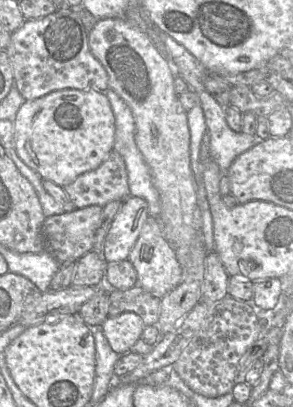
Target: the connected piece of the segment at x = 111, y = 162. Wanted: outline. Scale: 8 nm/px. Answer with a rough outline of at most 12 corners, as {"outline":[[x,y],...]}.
{"outline":[[115,150],[63,188],[75,208],[130,196],[126,165]]}

